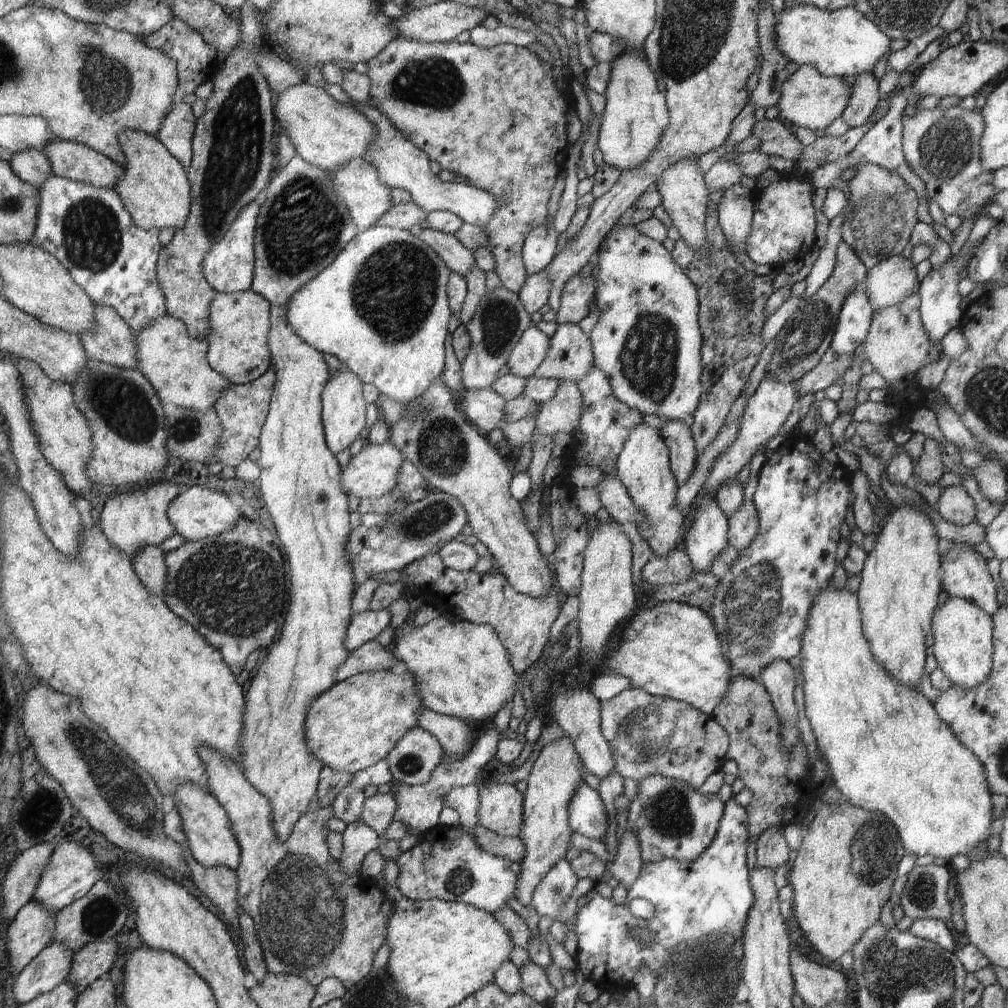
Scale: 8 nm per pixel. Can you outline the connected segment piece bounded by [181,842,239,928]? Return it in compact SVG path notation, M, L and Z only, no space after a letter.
M187 842L181 844L181 849L189 878L204 896L208 896L212 904L218 906L225 919L235 928L239 928L239 904L236 902L238 881L235 871L226 866L202 866L193 857Z

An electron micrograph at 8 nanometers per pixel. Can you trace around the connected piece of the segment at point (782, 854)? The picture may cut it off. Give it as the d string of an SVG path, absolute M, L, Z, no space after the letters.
M784 825L766 828L756 842L758 867L770 867L776 870L788 862L790 847L785 839Z

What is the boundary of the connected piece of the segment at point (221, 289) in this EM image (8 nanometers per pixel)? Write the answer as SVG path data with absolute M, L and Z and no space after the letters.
M260 200L247 204L234 219L226 234L203 254L201 267L202 276L218 293L235 293L251 290L255 258L253 253L253 238L260 210Z

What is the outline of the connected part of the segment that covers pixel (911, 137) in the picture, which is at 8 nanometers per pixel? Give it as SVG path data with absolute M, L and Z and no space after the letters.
M959 105L950 107L948 110L940 110L935 107L931 110L901 116L903 124L903 153L911 169L918 175L918 178L925 184L927 196L936 202L942 209L945 216L956 214L960 218L978 216L980 206L993 202L993 196L998 192L992 184L993 173L986 172L982 168L979 152L979 140L983 133L984 121L978 110L968 111Z

